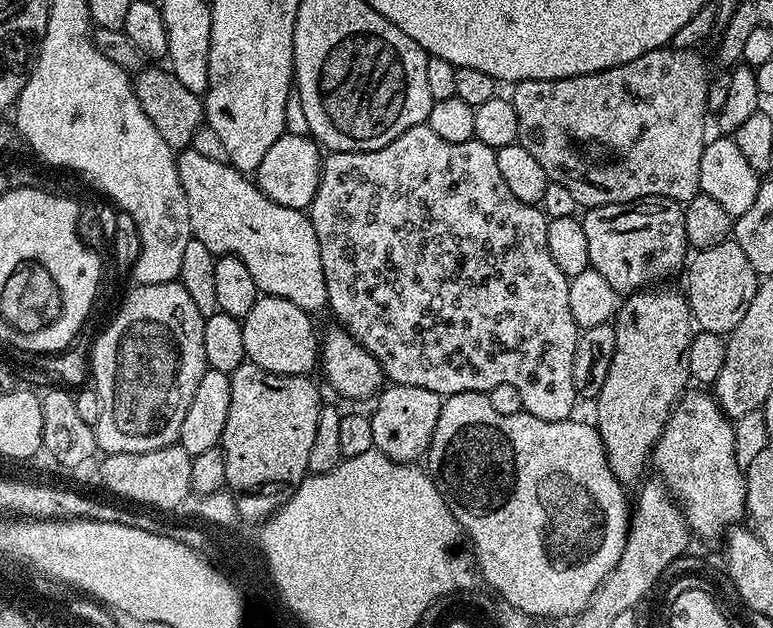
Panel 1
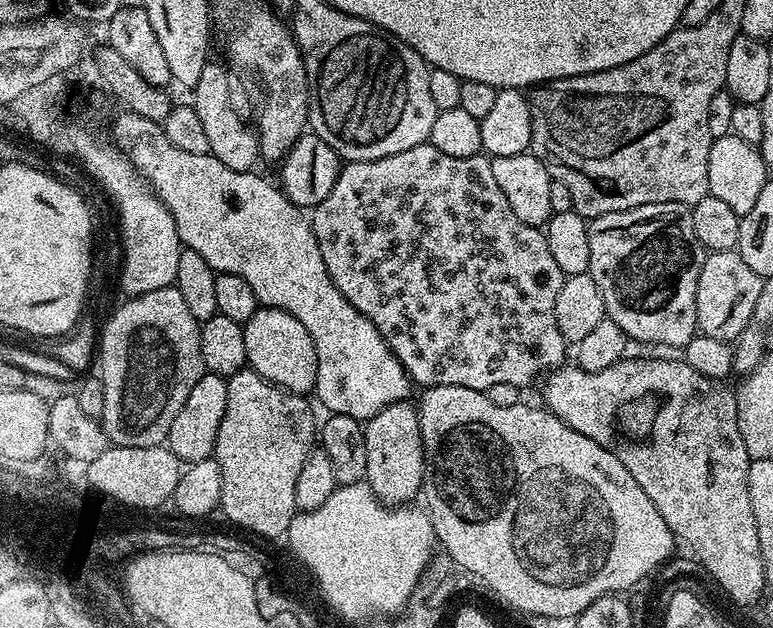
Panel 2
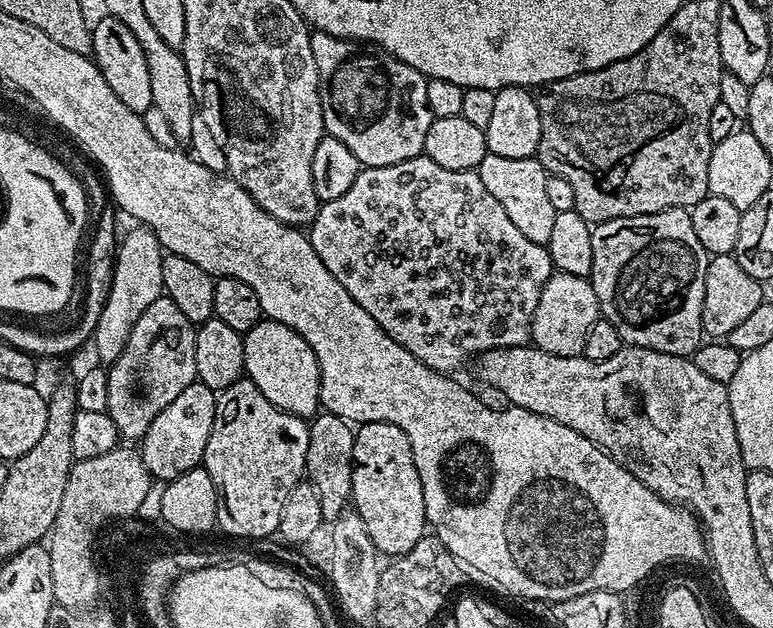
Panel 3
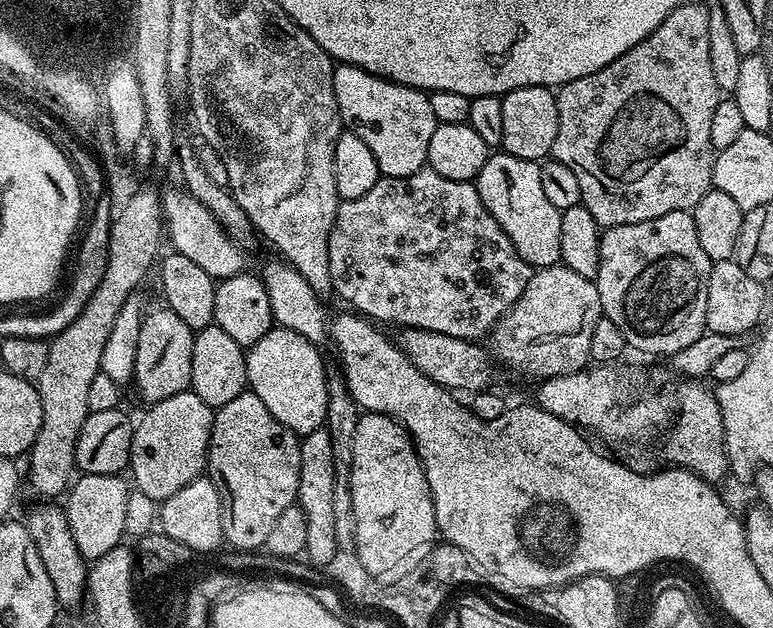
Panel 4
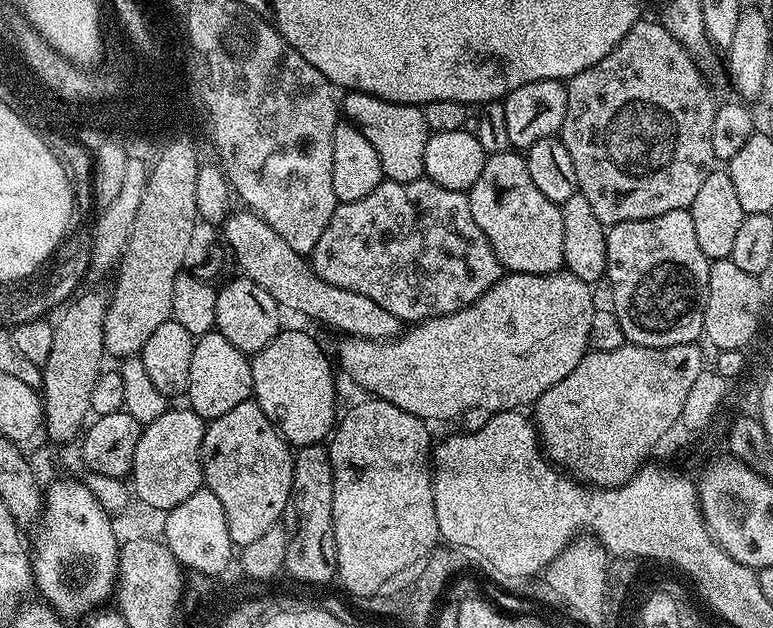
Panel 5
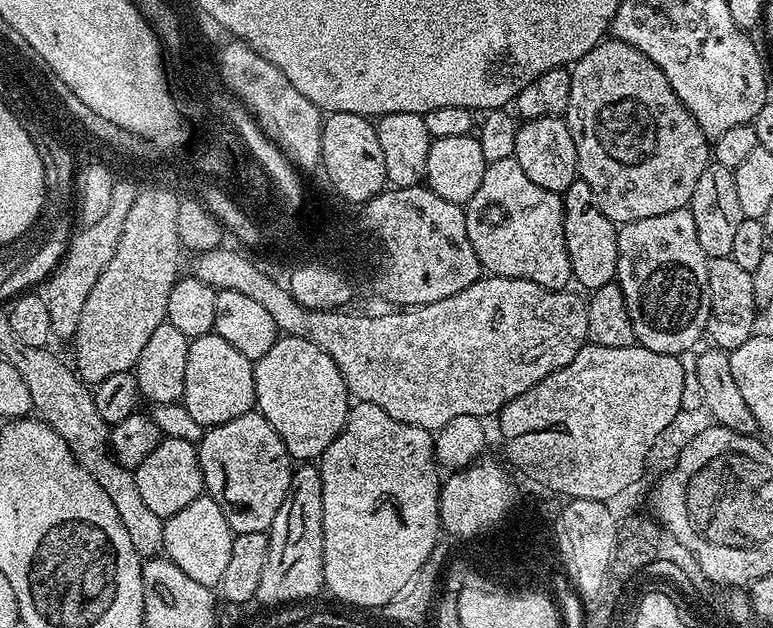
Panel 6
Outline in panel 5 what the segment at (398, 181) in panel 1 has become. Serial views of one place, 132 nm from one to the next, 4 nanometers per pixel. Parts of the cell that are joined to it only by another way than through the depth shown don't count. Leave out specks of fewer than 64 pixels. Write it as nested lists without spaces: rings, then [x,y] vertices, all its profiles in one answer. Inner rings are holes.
[[[421,178],[414,182],[394,182],[385,179],[383,184],[370,190],[370,194],[366,194],[366,198],[358,198],[358,202],[337,203],[326,230],[322,230],[322,238],[318,238],[318,246],[314,246],[314,250],[310,254],[310,263],[318,274],[318,278],[330,282],[330,286],[342,286],[342,290],[354,290],[354,294],[366,294],[366,298],[378,302],[378,306],[390,310],[390,314],[394,314],[402,322],[429,320],[435,316],[454,314],[458,310],[469,308],[479,296],[486,294],[486,290],[490,290],[490,286],[499,282],[502,275],[500,263],[486,234],[482,234],[482,230],[478,230],[478,222],[474,222],[474,214],[470,214],[470,202],[467,195],[463,192],[446,190],[427,178]]]

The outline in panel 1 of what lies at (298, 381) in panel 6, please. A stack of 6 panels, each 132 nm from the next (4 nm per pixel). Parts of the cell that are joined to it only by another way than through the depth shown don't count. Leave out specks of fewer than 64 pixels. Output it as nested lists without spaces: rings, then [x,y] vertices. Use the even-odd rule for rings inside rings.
[[[257,295],[250,314],[243,318],[242,342],[245,357],[262,370],[287,376],[308,376],[317,371],[321,341],[312,325],[313,317],[306,310],[286,302],[286,298]]]

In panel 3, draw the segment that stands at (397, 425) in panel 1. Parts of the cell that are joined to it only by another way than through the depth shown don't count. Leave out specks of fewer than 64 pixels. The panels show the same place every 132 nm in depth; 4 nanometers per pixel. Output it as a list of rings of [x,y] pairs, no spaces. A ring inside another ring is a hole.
[[[390,422],[361,424],[355,429],[354,458],[352,459],[352,498],[354,509],[366,524],[366,530],[376,550],[388,558],[405,556],[426,535],[422,478],[418,478],[418,466],[414,466],[414,454],[410,450],[410,438]]]

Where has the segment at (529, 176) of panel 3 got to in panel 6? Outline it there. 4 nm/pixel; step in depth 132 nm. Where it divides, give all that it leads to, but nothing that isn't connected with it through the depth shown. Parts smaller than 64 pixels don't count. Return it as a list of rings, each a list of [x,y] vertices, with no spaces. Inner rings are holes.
[[[502,158],[502,162],[488,165],[486,174],[482,174],[478,191],[464,208],[464,217],[466,234],[470,234],[470,246],[474,246],[474,254],[478,254],[478,262],[485,273],[538,282],[538,286],[543,288],[564,290],[573,283],[570,254],[566,250],[564,202],[561,193],[542,190],[542,186],[530,182],[522,166],[518,166],[514,158]]]

